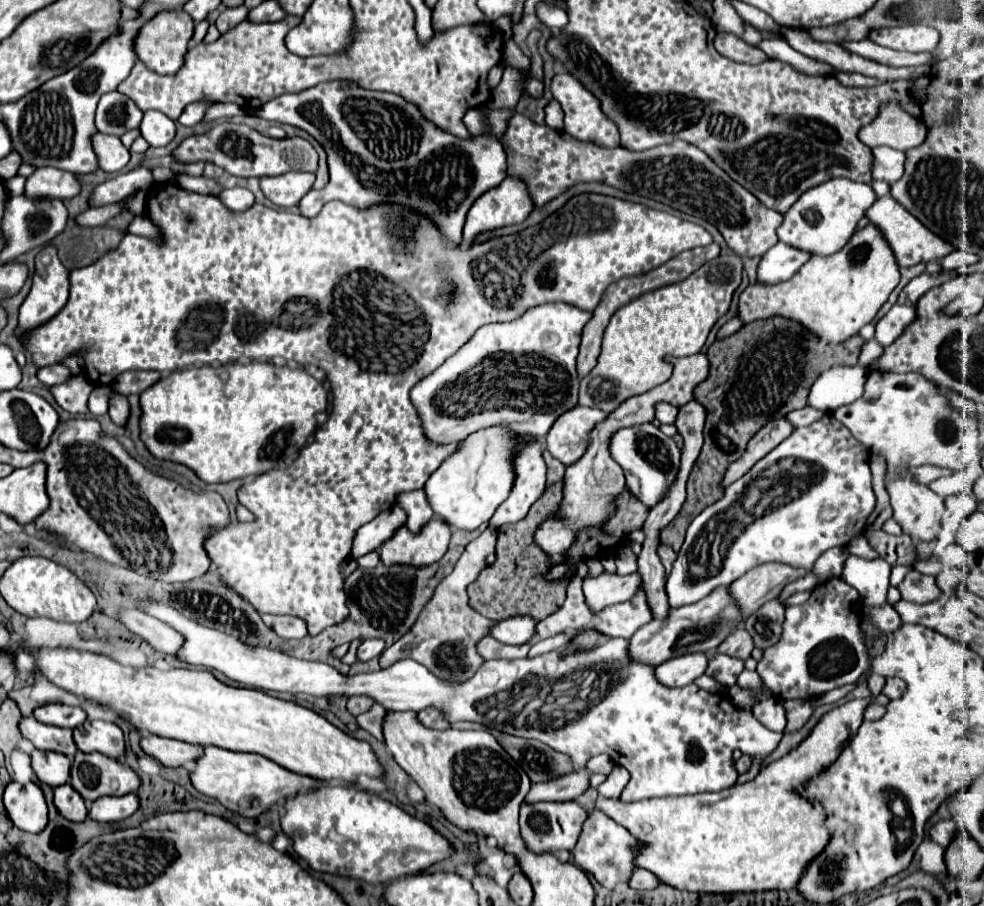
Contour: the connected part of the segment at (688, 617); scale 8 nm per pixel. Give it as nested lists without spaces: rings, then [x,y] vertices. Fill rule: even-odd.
[[[718,587],[714,593],[696,601],[692,605],[682,605],[678,609],[670,609],[666,619],[652,619],[644,627],[640,627],[628,641],[628,655],[632,661],[642,665],[660,665],[672,657],[688,655],[688,653],[714,653],[716,647],[738,627],[744,619],[740,617],[738,607],[732,607],[730,595],[726,587]]]

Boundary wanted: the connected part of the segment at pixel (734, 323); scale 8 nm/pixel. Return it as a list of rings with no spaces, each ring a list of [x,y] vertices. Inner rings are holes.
[[[734,317],[734,319],[730,319],[726,325],[722,325],[722,329],[718,331],[718,339],[722,339],[722,337],[728,337],[728,335],[734,335],[740,327],[742,327],[744,323],[740,321],[740,317]]]

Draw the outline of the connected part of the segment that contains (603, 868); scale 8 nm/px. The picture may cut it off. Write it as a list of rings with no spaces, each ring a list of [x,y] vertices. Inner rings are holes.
[[[592,811],[584,823],[582,835],[572,851],[572,857],[574,863],[582,867],[582,871],[592,873],[600,885],[604,885],[606,889],[616,889],[626,885],[626,879],[630,879],[634,871],[634,851],[638,851],[638,841],[630,835],[630,831],[626,831],[612,819],[606,819],[606,815],[602,815],[600,811]]]

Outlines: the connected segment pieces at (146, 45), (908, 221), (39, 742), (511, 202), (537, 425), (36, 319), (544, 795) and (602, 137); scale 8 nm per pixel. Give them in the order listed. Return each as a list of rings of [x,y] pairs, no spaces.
[[[184,9],[162,11],[142,27],[142,31],[136,37],[134,49],[138,59],[152,71],[160,75],[174,75],[184,65],[184,55],[188,49],[188,41],[192,39],[192,33],[194,33],[194,21]]]
[[[878,197],[874,201],[874,205],[870,207],[870,211],[866,211],[866,217],[878,225],[878,229],[884,233],[886,241],[890,243],[894,255],[896,255],[896,261],[900,267],[912,267],[916,263],[928,263],[928,261],[938,261],[942,259],[944,255],[952,253],[954,247],[940,239],[938,235],[934,235],[930,229],[926,229],[914,215],[910,215],[900,203],[896,203],[892,197]]]
[[[22,717],[18,723],[20,733],[32,741],[32,745],[36,749],[42,751],[56,751],[56,753],[64,753],[70,759],[76,755],[76,747],[72,741],[72,731],[70,729],[62,729],[62,727],[52,727],[52,725],[42,725],[38,723],[34,717]]]
[[[506,177],[498,187],[486,191],[482,197],[478,197],[474,201],[474,205],[468,211],[466,217],[466,225],[464,225],[464,241],[472,243],[474,237],[482,231],[494,231],[498,227],[506,227],[506,225],[514,225],[514,223],[522,223],[534,209],[534,201],[528,193],[528,187],[522,179],[518,177]]]
[[[544,303],[526,311],[516,321],[494,323],[478,329],[470,343],[446,359],[442,367],[422,379],[410,393],[426,427],[426,435],[430,435],[430,439],[438,439],[438,443],[450,443],[454,439],[466,439],[480,429],[504,425],[512,431],[544,439],[554,421],[578,405],[580,379],[576,373],[576,357],[582,329],[590,317],[592,313],[568,303]]]
[[[44,247],[36,255],[32,289],[20,307],[20,329],[34,329],[58,313],[68,301],[70,271],[60,265],[54,247]]]
[[[574,769],[572,773],[566,773],[562,777],[532,785],[526,803],[538,803],[538,801],[574,801],[590,787],[590,775],[588,769]]]
[[[572,73],[570,75],[558,75],[552,81],[552,95],[558,103],[562,103],[564,109],[564,131],[574,135],[576,139],[582,141],[592,141],[592,143],[620,143],[620,131],[618,125],[606,117],[602,111],[602,105],[596,95],[592,95]]]

